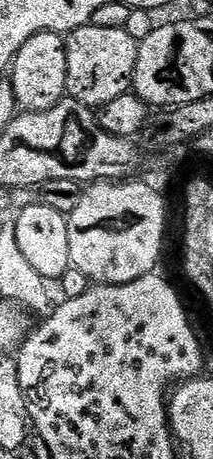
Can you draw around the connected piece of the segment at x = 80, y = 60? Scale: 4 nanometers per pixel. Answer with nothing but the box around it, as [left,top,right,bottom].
[65,25,138,109]

